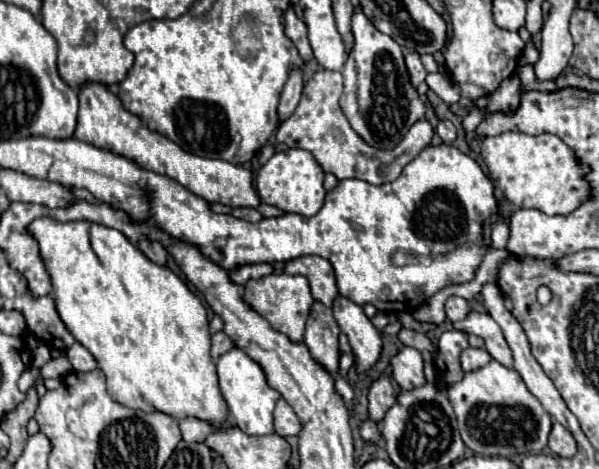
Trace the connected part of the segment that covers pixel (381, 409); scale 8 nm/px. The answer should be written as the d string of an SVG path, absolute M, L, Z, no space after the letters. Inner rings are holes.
M391 365L385 369L385 373L373 381L373 385L369 387L369 415L373 421L381 421L387 413L387 409L395 403L397 393L393 391L391 385Z

